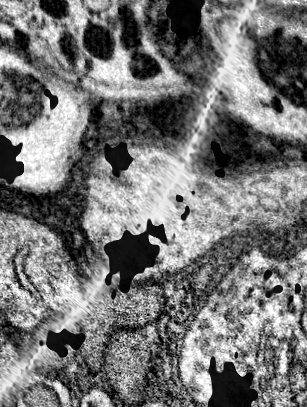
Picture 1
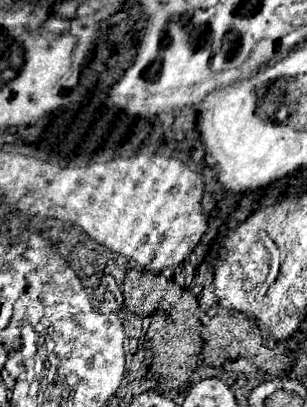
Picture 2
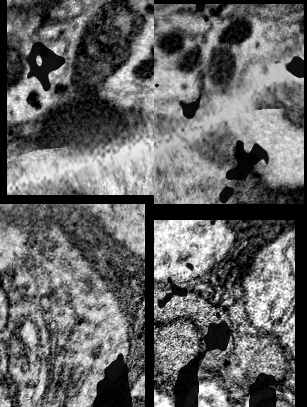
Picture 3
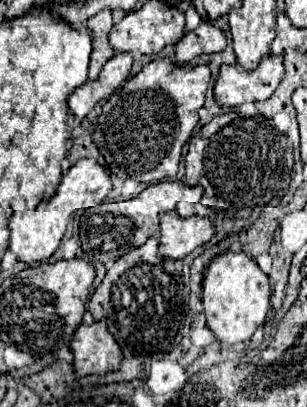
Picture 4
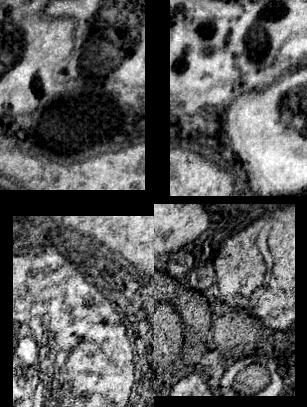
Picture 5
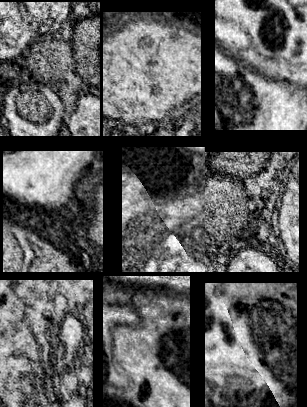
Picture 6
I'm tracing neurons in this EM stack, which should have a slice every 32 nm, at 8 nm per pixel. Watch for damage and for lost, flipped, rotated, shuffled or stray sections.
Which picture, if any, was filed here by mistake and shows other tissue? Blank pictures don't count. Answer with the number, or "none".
4

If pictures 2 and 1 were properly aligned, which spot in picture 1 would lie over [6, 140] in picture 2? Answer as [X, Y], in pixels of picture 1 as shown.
[291, 155]

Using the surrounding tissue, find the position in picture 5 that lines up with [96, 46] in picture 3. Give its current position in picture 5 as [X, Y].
[110, 28]

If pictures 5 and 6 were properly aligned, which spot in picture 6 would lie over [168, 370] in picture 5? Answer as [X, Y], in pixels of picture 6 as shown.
[214, 242]

